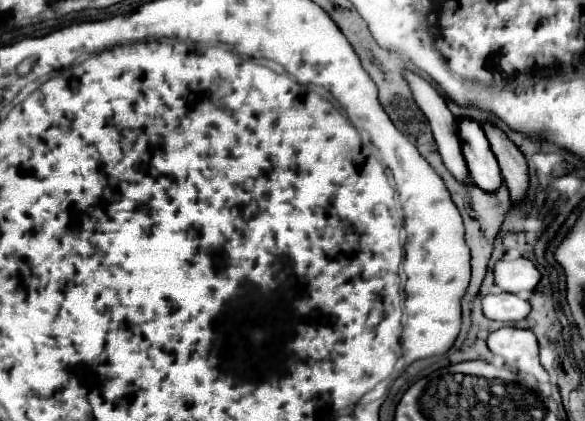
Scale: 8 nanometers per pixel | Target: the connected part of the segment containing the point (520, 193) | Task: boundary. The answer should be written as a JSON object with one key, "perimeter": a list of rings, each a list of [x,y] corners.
{"perimeter":[[[487,125],[485,135],[491,143],[491,149],[499,161],[503,181],[507,183],[509,195],[513,203],[523,203],[529,193],[529,167],[525,157],[519,153],[519,149],[505,137],[503,131],[497,127]]]}

